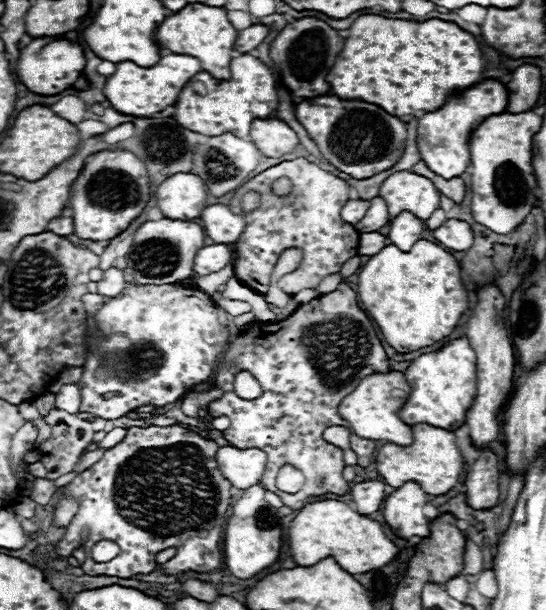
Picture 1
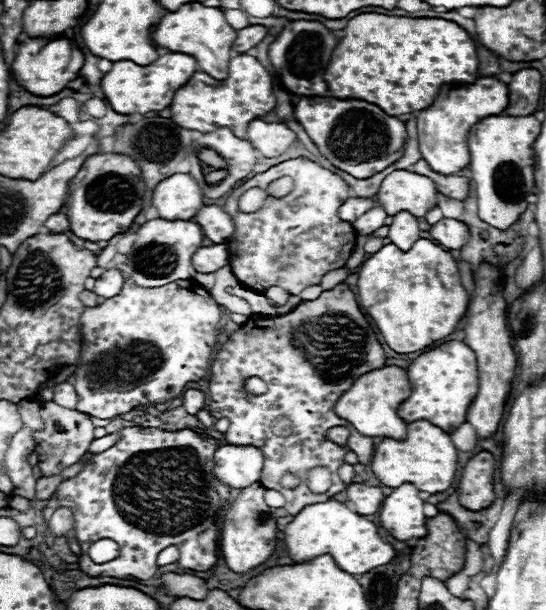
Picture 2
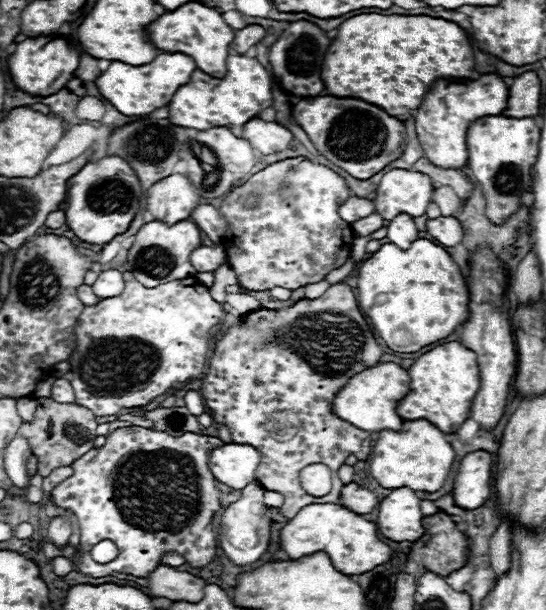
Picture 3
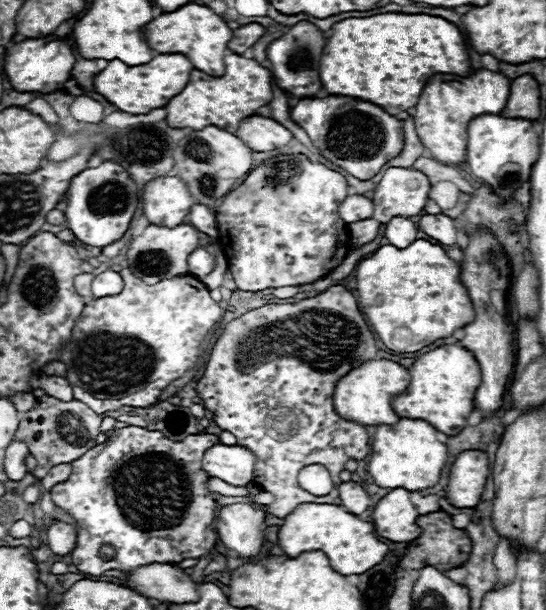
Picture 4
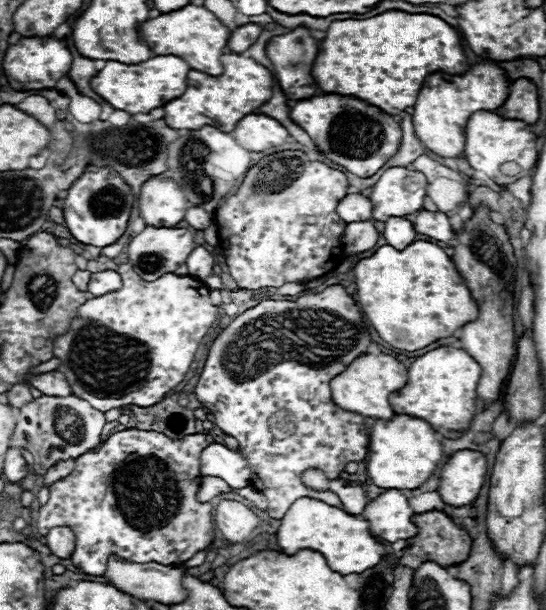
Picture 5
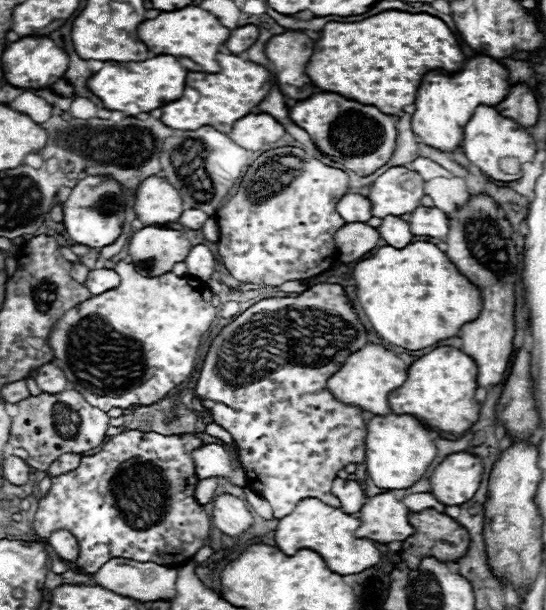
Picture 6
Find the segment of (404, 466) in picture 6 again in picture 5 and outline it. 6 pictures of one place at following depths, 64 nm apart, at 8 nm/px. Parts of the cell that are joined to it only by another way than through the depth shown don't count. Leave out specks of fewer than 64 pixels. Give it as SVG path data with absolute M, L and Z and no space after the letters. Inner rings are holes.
M394 416L392 420L376 420L370 432L370 448L366 470L372 482L384 490L414 490L420 488L438 468L442 460L442 444L436 440L436 430L412 416Z

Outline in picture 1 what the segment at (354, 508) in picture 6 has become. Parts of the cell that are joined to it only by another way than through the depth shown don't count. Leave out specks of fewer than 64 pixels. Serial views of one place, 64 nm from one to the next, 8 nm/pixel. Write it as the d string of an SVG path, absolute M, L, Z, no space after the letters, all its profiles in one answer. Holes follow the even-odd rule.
M366 480L360 484L354 484L350 494L352 494L352 504L360 514L372 514L380 510L386 494L384 494L386 484L380 480Z

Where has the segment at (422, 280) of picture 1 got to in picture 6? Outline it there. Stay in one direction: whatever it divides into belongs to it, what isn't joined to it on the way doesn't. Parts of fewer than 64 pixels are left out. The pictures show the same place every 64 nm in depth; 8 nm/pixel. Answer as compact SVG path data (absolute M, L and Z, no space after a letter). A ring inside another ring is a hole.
M412 242L402 250L382 246L372 258L366 258L354 266L354 280L360 306L368 316L372 328L388 344L406 350L422 350L436 344L438 340L456 336L456 332L464 324L476 320L482 310L480 292L476 292L476 286L466 276L462 276L458 268L448 260L448 256L432 242Z

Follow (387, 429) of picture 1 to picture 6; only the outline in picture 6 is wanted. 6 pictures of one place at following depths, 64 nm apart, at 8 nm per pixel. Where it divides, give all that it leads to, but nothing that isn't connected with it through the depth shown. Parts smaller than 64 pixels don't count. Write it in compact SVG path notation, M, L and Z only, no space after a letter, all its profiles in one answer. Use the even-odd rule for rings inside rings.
M368 344L360 352L354 352L342 364L340 372L330 376L328 390L342 404L358 406L360 410L372 412L374 416L388 416L388 414L392 414L390 404L388 404L388 394L392 390L400 388L404 382L406 382L406 364L394 352L386 350L384 346Z

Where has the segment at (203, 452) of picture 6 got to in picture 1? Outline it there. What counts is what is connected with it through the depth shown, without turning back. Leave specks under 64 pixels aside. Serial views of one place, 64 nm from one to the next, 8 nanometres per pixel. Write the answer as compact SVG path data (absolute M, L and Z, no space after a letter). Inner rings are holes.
M220 446L216 452L216 462L220 464L224 478L242 490L260 484L266 460L266 454L258 448L240 450L236 446Z

